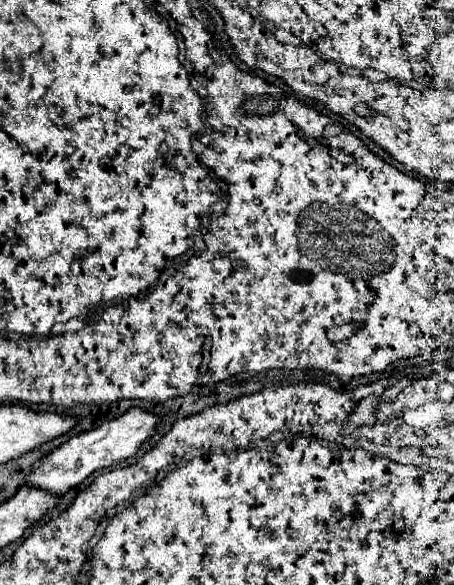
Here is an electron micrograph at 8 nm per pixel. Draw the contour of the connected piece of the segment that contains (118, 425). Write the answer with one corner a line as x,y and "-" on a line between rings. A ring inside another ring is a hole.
130,408
120,418
114,418
110,422
100,424
94,430
82,432
78,436
72,436
68,442
58,446
44,462
38,462
28,476
28,484
34,484
42,490
50,490
54,494
66,494
70,488
78,486
84,478
88,478
92,472
108,468
112,464
118,464
130,456
136,456
138,448
156,432
160,424
160,418
152,412
146,412
142,408

